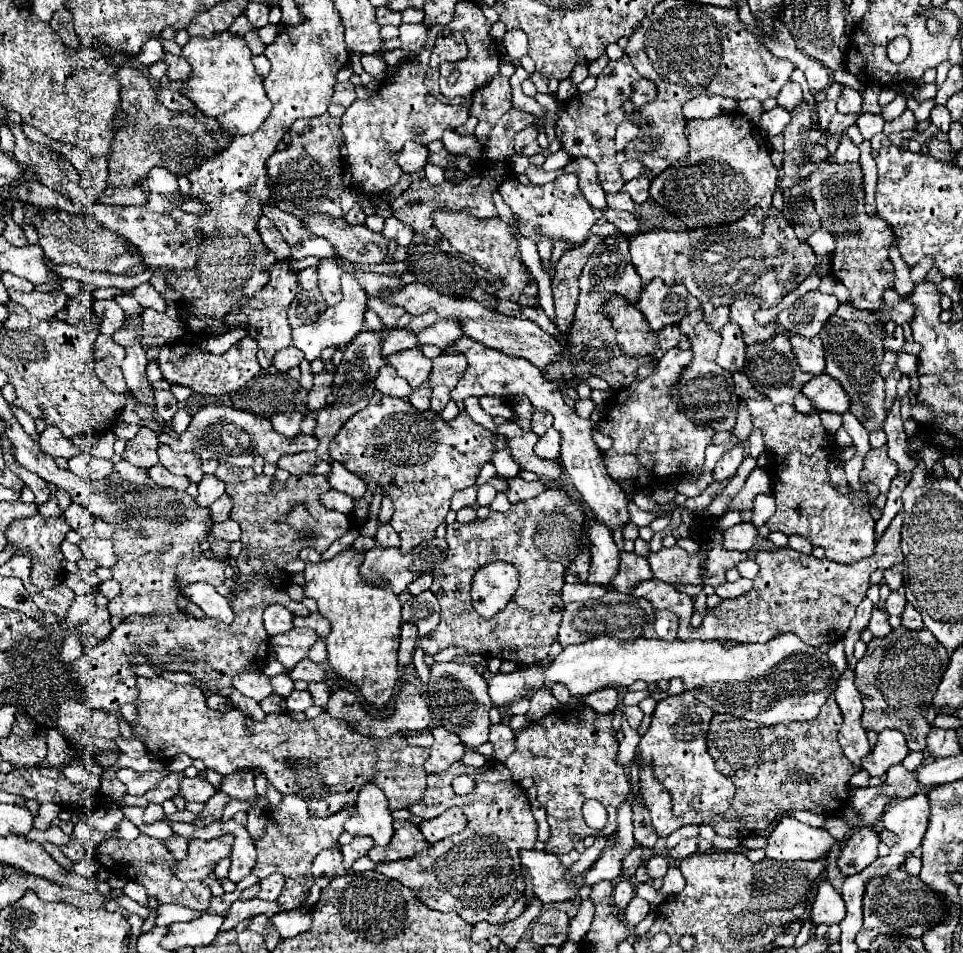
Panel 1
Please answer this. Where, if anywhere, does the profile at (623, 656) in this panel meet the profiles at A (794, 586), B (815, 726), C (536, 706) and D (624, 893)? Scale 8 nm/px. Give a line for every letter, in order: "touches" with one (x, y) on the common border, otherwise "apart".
A: touches (780, 634)
B: touches (779, 723)
C: touches (543, 686)
D: apart

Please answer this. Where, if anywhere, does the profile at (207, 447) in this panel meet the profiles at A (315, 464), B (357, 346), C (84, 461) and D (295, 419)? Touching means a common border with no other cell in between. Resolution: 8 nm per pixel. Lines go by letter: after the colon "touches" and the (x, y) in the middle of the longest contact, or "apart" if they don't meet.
A: touches (293, 453)
B: touches (316, 441)
C: apart
D: touches (279, 433)

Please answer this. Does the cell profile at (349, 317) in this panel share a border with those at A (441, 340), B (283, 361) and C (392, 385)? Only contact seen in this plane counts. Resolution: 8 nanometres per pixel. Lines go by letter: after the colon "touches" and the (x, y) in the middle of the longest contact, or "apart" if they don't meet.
A: apart
B: touches (298, 349)
C: apart

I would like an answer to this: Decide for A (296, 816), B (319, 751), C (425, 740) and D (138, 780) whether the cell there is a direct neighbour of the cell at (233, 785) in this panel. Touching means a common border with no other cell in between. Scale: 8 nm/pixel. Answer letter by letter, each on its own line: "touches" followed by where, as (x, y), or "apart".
A: apart
B: touches (236, 770)
C: apart
D: apart

